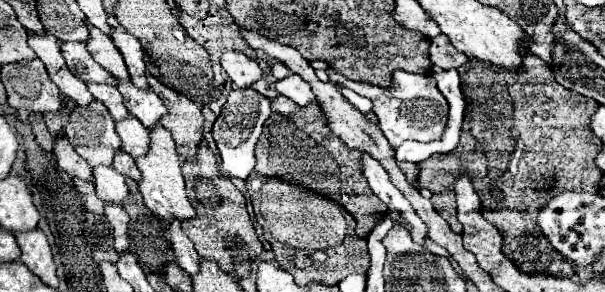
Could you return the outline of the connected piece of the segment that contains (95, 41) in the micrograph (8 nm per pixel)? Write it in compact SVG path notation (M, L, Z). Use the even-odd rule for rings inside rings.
M88 24L90 28L90 38L86 42L90 54L94 56L94 60L104 66L114 78L118 80L130 80L128 78L128 68L124 66L124 58L120 58L120 50L116 50L114 42L110 36L106 36L104 32L96 30L92 24Z

